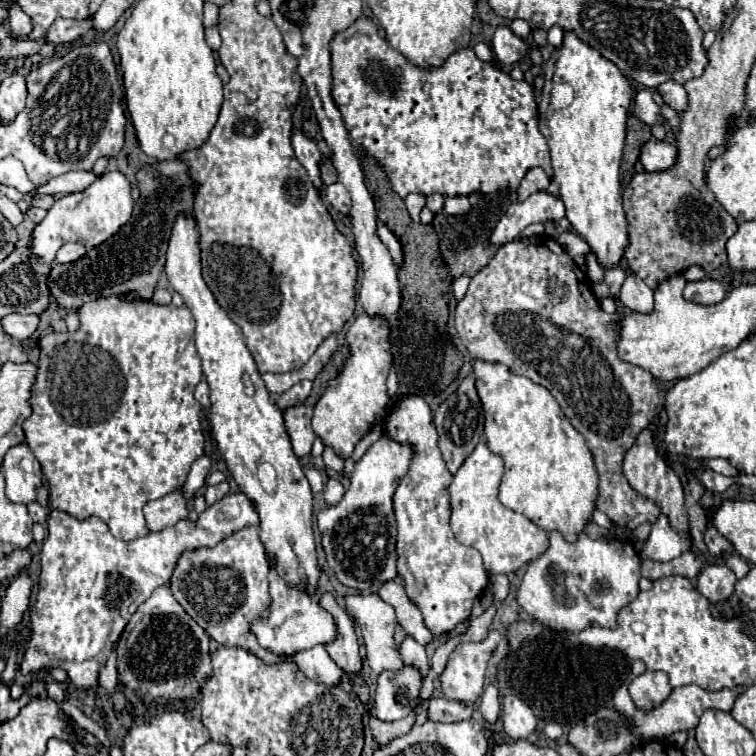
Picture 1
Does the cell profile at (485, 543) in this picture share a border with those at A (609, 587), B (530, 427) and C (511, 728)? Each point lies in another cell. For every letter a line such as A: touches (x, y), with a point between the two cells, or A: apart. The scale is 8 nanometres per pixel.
A: touches (540, 554)
B: touches (498, 490)
C: apart

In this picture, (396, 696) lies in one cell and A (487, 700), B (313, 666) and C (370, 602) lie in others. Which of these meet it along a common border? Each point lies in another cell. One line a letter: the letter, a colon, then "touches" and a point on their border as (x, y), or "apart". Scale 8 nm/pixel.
A: apart
B: apart
C: touches (391, 670)

